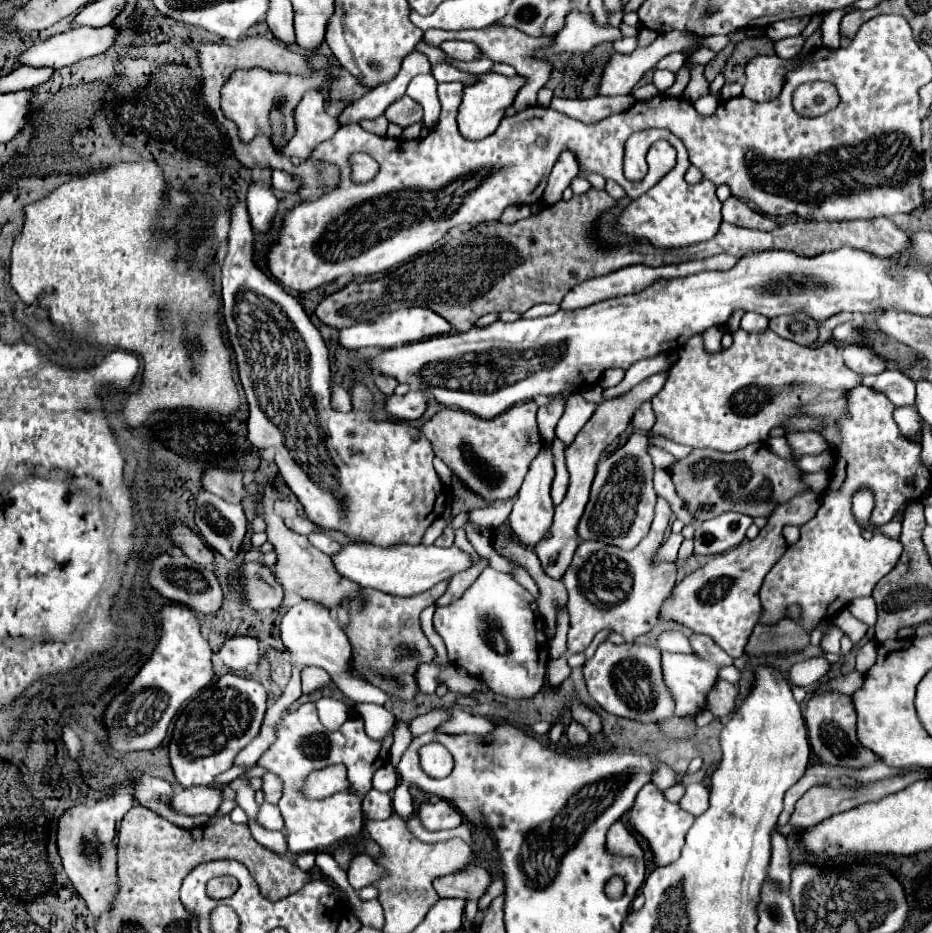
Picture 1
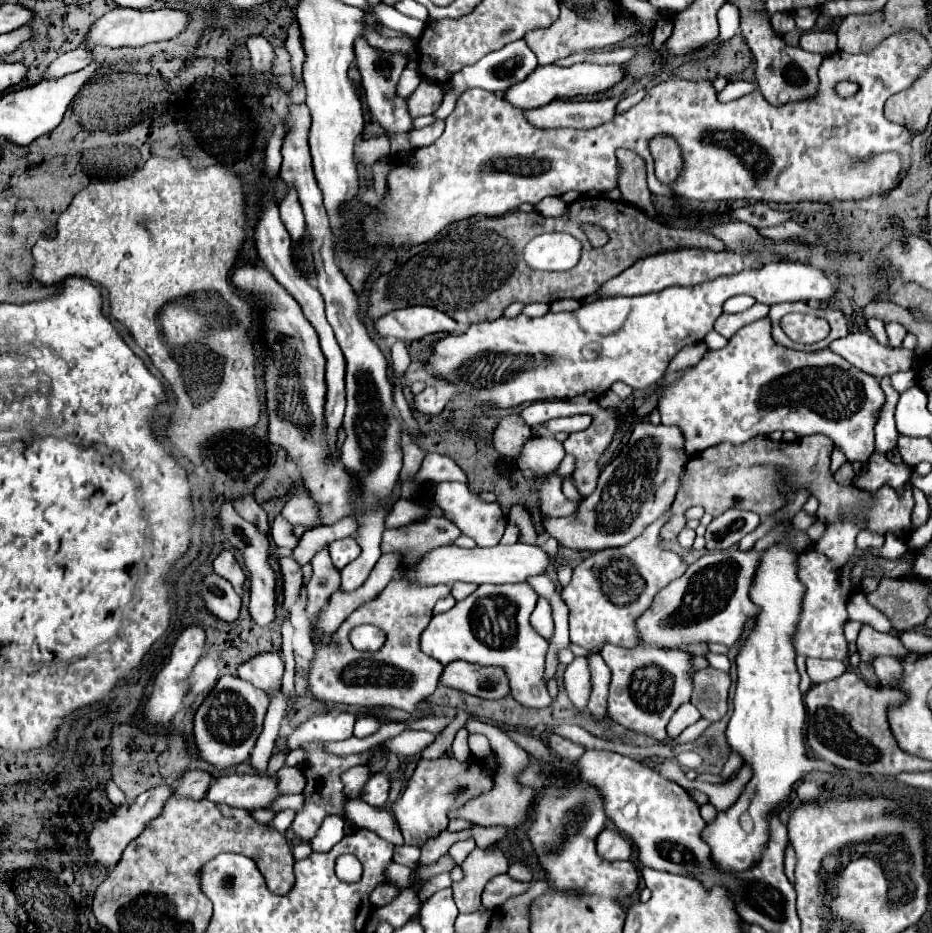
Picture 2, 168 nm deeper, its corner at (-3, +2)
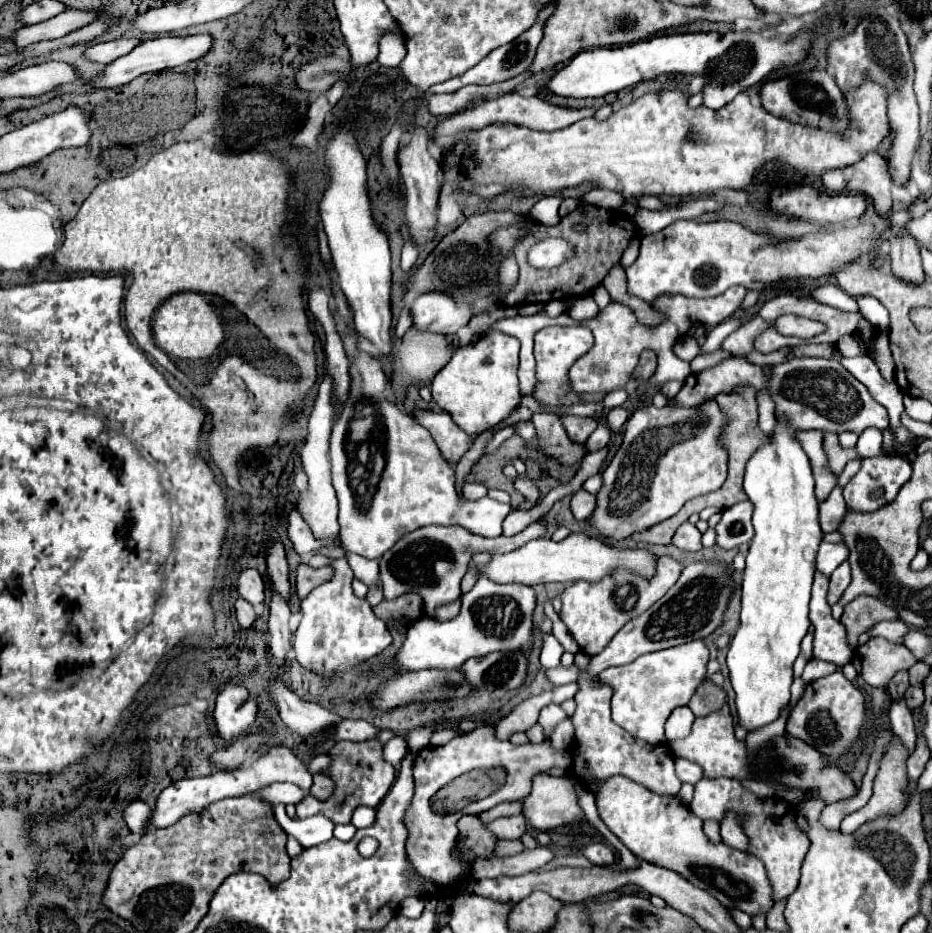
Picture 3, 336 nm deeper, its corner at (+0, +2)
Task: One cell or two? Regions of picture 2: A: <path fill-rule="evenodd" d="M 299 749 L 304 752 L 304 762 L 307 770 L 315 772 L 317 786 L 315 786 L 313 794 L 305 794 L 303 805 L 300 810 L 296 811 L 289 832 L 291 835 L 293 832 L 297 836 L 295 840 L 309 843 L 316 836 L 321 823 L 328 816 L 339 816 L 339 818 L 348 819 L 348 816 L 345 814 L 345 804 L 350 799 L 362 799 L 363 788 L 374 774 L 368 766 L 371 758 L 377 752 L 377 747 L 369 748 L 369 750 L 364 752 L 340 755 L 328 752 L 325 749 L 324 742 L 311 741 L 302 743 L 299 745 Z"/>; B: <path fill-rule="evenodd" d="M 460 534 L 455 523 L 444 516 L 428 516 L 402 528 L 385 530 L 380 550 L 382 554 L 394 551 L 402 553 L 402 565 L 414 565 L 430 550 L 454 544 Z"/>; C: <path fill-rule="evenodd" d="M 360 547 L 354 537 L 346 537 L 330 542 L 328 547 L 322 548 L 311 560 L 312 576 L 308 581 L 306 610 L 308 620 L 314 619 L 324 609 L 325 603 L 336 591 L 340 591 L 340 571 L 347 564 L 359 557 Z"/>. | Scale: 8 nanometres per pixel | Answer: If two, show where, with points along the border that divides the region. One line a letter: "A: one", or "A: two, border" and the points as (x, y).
A: two, border (367, 767), (354, 766), (347, 769), (341, 775), (343, 792), (349, 799)
B: one
C: two, border (328, 547), (328, 555), (333, 565), (339, 571)

